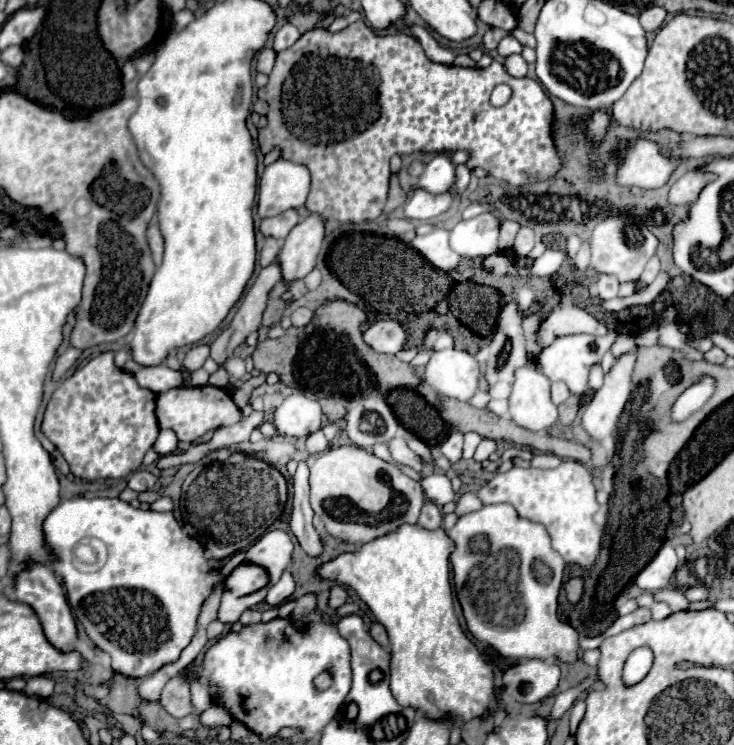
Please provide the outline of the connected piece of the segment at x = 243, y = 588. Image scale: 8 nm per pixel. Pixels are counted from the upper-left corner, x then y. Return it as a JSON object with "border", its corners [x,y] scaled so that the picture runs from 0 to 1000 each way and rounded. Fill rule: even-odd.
{"border":[[[330,756],[324,758],[308,777],[305,788],[316,791],[322,799],[338,799],[351,793],[365,783],[365,769],[343,756]]]}

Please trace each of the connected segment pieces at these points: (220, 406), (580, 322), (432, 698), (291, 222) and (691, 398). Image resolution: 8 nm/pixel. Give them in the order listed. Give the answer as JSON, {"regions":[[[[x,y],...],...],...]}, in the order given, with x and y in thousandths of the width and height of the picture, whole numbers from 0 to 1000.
{"regions":[[[[281,517],[281,519],[243,519],[218,528],[213,533],[213,562],[221,576],[234,576],[243,592],[262,595],[272,589],[278,581],[283,581],[286,576],[324,568],[330,562],[330,554],[316,538],[311,522]]],[[[777,385],[768,387],[763,409],[755,412],[745,427],[738,428],[734,420],[726,420],[714,428],[713,446],[721,477],[725,474],[725,478],[730,478],[730,474],[747,466],[747,460],[760,455],[763,450],[785,450],[785,447],[826,450],[828,447],[823,434],[809,428],[801,417],[779,409],[777,389]]],[[[572,705],[542,707],[540,713],[507,723],[507,729],[493,729],[482,740],[463,742],[450,753],[439,756],[431,769],[439,777],[455,777],[488,796],[488,801],[504,815],[510,828],[526,842],[531,855],[534,877],[534,911],[531,925],[537,938],[550,949],[564,949],[578,954],[586,965],[599,965],[605,960],[621,960],[629,970],[654,962],[662,952],[676,954],[678,922],[673,919],[673,903],[657,885],[649,866],[632,852],[621,823],[613,783],[613,745],[619,729],[605,710],[583,713]]],[[[401,281],[395,283],[387,283],[381,289],[373,289],[373,291],[365,291],[365,294],[357,294],[357,302],[354,302],[354,310],[360,313],[360,318],[376,318],[376,321],[387,321],[401,302],[406,302],[409,291]]],[[[959,506],[951,517],[943,517],[940,522],[935,522],[918,541],[916,546],[916,562],[918,565],[932,565],[940,554],[951,552],[973,528],[973,509],[970,506]]]]}

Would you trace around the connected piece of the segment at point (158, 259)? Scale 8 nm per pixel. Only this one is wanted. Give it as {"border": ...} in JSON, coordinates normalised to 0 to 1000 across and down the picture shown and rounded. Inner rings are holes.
{"border":[[[204,302],[202,310],[199,310],[199,318],[202,318],[202,332],[207,337],[207,348],[210,348],[213,358],[215,358],[221,353],[221,340],[223,340],[223,321],[218,315],[215,302]]]}

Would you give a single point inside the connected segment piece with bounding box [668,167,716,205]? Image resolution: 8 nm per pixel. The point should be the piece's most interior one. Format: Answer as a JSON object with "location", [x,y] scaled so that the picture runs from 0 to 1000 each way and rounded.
{"location":[935,255]}

